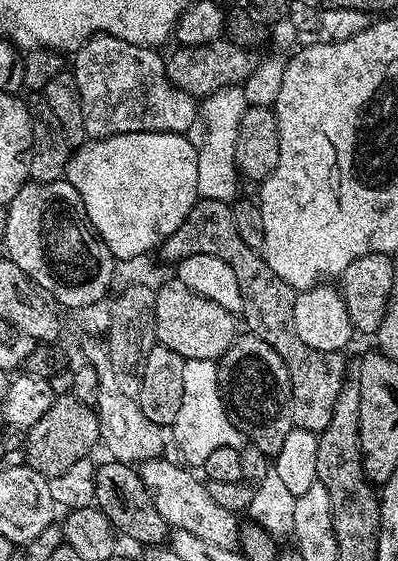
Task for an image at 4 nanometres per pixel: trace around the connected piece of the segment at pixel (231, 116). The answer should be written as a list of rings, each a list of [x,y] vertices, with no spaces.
[[[240,85],[223,87],[200,99],[195,124],[191,124],[187,137],[191,140],[195,156],[199,160],[197,193],[201,198],[232,203],[238,197],[239,175],[235,164],[235,136],[239,136],[239,120],[243,120],[246,105],[245,92]]]

